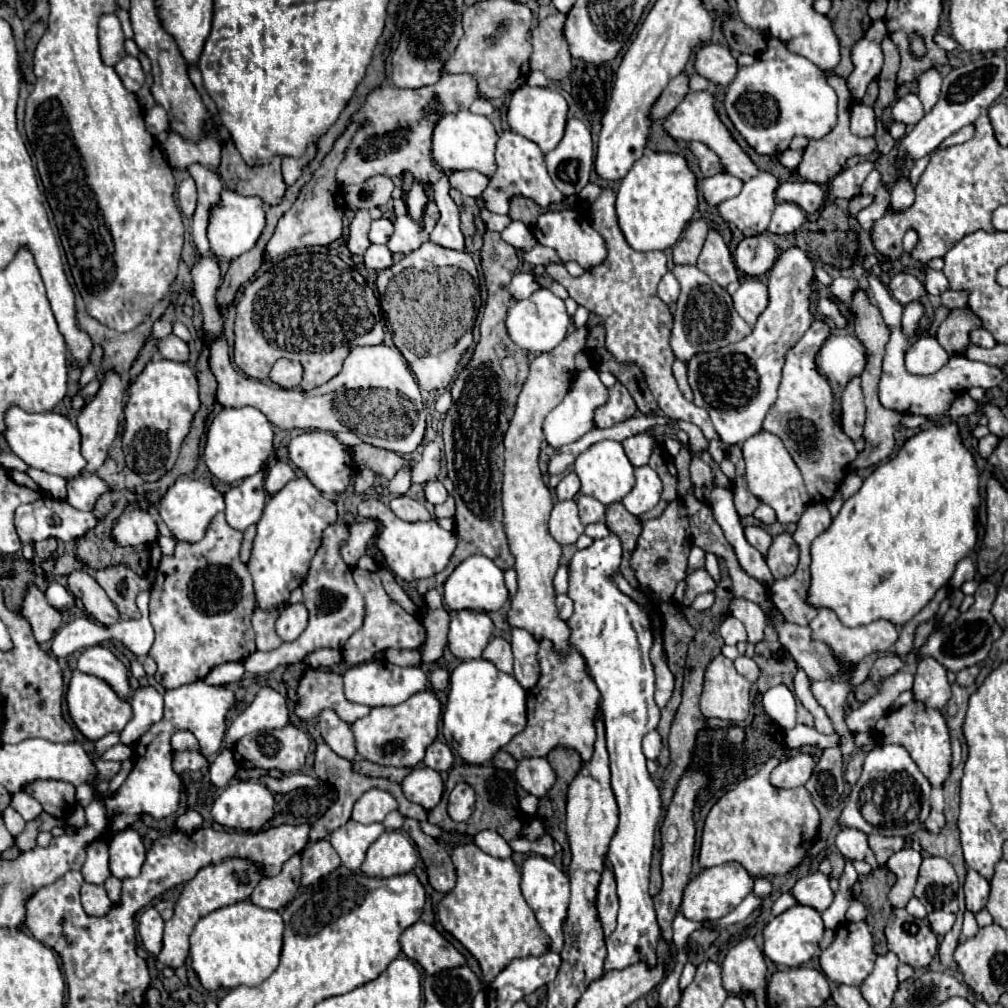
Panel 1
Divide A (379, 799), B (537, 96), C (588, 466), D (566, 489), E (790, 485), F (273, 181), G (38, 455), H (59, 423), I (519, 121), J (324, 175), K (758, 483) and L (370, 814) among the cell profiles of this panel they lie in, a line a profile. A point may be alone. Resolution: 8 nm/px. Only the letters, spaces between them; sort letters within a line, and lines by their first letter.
A L
B I
C
D
E K
F
G H
J

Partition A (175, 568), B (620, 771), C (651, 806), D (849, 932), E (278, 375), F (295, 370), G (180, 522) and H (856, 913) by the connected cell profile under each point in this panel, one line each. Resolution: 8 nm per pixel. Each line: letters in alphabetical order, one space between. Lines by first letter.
A
B C
D
E F
G
H

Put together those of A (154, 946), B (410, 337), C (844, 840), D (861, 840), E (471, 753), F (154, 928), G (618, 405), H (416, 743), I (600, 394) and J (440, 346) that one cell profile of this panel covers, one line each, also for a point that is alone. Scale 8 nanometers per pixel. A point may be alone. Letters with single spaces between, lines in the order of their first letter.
A F
B J
C D
E
G
H
I

